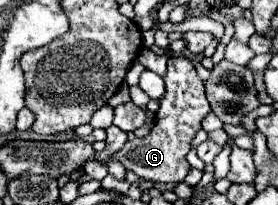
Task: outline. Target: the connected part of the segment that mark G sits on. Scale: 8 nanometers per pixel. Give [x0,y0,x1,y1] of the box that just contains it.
[108,55,210,183]

